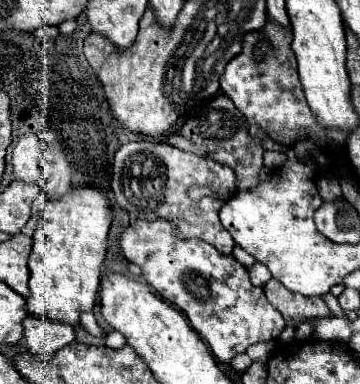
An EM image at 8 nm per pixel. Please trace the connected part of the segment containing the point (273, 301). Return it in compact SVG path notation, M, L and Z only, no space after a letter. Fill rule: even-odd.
M270 279L264 285L266 299L272 307L276 307L286 321L300 321L310 317L326 317L330 313L326 301L322 297L306 297L286 289L276 279Z

